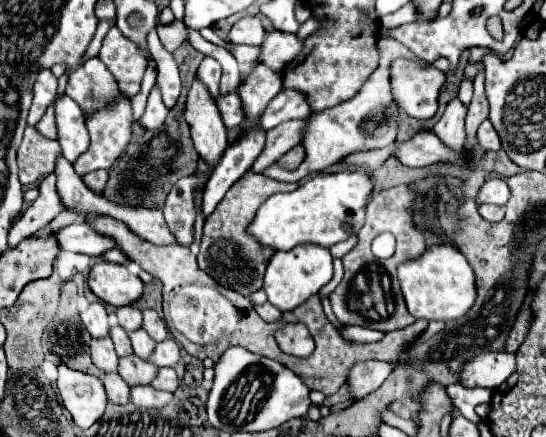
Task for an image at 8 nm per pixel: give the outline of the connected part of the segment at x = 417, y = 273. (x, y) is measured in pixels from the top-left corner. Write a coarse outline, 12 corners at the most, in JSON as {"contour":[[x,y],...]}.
{"contour":[[450,245],[398,267],[416,319],[456,321],[476,303],[476,275]]}

